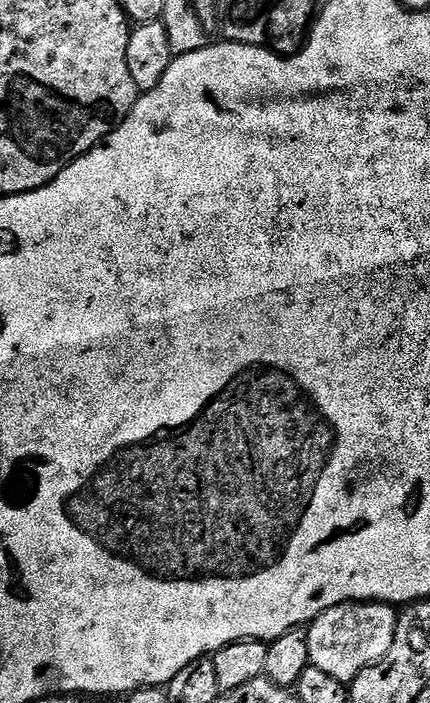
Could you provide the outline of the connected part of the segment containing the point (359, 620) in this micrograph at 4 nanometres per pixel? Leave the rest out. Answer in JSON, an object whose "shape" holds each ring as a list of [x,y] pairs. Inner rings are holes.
{"shape":[[[375,602],[339,604],[326,610],[306,628],[309,665],[338,678],[338,682],[351,684],[359,672],[378,662],[386,650],[390,650],[396,633],[397,615],[393,605]]]}

